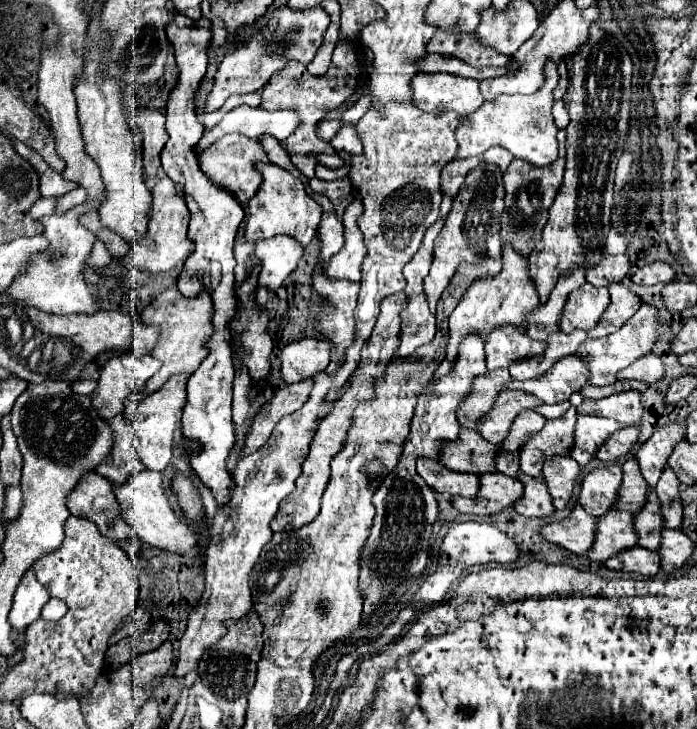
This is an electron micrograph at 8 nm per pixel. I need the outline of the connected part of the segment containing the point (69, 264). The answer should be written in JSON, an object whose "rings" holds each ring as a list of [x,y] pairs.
{"rings":[[[105,195],[97,201],[83,203],[77,209],[67,211],[67,215],[49,215],[39,219],[45,225],[45,239],[49,241],[49,247],[41,253],[35,253],[31,261],[27,263],[27,269],[19,273],[19,277],[13,279],[9,289],[5,291],[9,297],[25,301],[31,307],[37,307],[47,313],[55,315],[69,315],[69,313],[95,313],[99,311],[99,305],[93,301],[87,283],[83,279],[83,269],[87,267],[87,257],[91,253],[91,245],[95,237],[79,223],[79,215],[85,211],[91,211],[93,207],[99,207],[105,201]]]}

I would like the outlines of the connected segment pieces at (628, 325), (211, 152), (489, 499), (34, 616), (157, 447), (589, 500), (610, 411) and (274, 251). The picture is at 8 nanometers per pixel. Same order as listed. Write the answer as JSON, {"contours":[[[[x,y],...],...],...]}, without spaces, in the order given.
{"contours":[[[[643,303],[641,309],[623,323],[623,327],[619,331],[615,331],[613,335],[607,335],[603,339],[585,339],[581,343],[581,347],[577,349],[577,357],[581,357],[589,369],[589,383],[591,385],[609,385],[615,383],[615,373],[619,369],[625,369],[627,365],[631,365],[633,361],[637,361],[639,357],[643,357],[645,353],[649,353],[657,341],[659,335],[663,335],[671,325],[661,325],[657,321],[657,309],[655,305],[647,305]]],[[[231,133],[231,135],[225,135],[223,139],[215,141],[207,151],[203,151],[201,161],[203,161],[203,171],[213,181],[219,181],[219,185],[227,185],[227,189],[231,189],[235,193],[237,201],[241,201],[241,205],[245,205],[255,195],[257,187],[263,181],[261,173],[255,169],[255,163],[257,161],[267,163],[269,159],[267,159],[267,153],[259,139],[251,139],[241,133]]],[[[499,471],[479,475],[479,493],[473,499],[467,497],[453,497],[451,505],[459,513],[473,513],[473,515],[493,515],[503,509],[509,509],[523,493],[521,481],[515,477],[507,477]]],[[[29,569],[15,591],[13,607],[9,613],[9,625],[13,633],[23,633],[33,621],[37,621],[47,601],[49,601],[47,589],[37,581],[35,571]]],[[[183,373],[179,377],[173,377],[171,381],[167,381],[167,385],[163,385],[163,389],[149,395],[137,407],[137,413],[133,417],[133,429],[139,437],[137,455],[143,463],[143,467],[149,471],[163,471],[173,457],[173,439],[175,439],[177,429],[179,429],[183,405],[187,401],[187,379],[189,377],[183,377]]],[[[617,463],[599,467],[583,477],[579,503],[589,515],[599,517],[611,509],[619,485],[621,485],[621,467]]],[[[623,391],[615,393],[605,399],[585,399],[579,407],[577,413],[591,413],[591,415],[601,415],[601,417],[611,417],[623,425],[637,425],[643,415],[643,403],[641,403],[641,393],[639,391]]],[[[271,237],[263,239],[255,245],[255,251],[251,253],[251,259],[247,263],[247,275],[255,267],[259,267],[257,285],[265,285],[267,289],[279,289],[285,279],[291,275],[291,271],[297,267],[299,259],[303,255],[303,249],[291,241],[291,237]]]]}

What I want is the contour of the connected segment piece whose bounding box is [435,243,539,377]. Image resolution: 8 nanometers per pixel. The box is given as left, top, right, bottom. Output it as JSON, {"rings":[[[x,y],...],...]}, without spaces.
{"rings":[[[509,243],[503,245],[503,267],[497,275],[485,275],[479,277],[471,283],[471,287],[461,295],[459,305],[455,307],[455,311],[449,317],[449,341],[447,341],[447,355],[441,361],[441,365],[437,367],[437,375],[441,377],[441,373],[451,371],[451,365],[455,363],[455,355],[457,355],[457,347],[463,335],[467,335],[469,331],[479,331],[481,337],[487,337],[487,333],[495,327],[495,325],[519,325],[519,321],[523,321],[523,313],[527,313],[527,309],[535,309],[539,307],[539,295],[535,289],[535,283],[531,281],[529,275],[529,267],[527,267],[527,257],[521,257]]]}

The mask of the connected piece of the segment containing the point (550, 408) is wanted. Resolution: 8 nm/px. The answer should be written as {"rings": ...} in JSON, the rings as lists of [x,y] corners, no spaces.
{"rings":[[[565,401],[559,405],[539,405],[539,407],[535,407],[535,411],[541,413],[543,417],[561,417],[569,407],[571,407],[569,401]]]}

